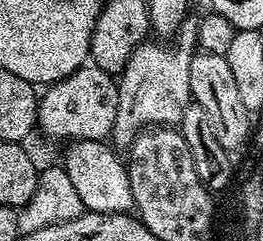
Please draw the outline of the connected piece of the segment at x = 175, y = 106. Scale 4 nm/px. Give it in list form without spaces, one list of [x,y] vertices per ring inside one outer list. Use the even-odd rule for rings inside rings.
[[[189,17],[171,41],[145,41],[134,49],[116,84],[118,113],[110,136],[113,148],[127,149],[144,131],[179,124],[188,106],[194,102],[190,89],[190,63],[196,47],[196,25],[197,20]]]

